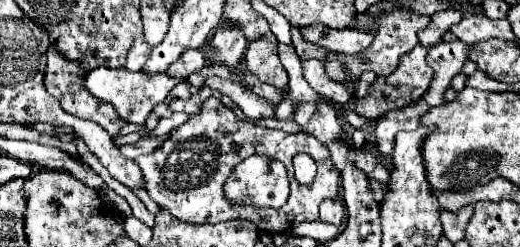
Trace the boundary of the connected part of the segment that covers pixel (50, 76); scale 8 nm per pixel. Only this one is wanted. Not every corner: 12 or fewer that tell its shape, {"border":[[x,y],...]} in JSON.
{"border":[[49,52],[47,92],[115,138],[125,124],[81,86],[85,70]]}

